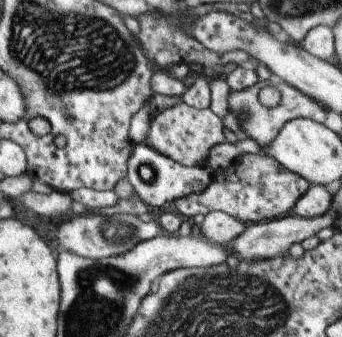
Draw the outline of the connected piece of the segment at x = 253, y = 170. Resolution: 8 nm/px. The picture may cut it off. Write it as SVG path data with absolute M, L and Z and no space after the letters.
M250 150L240 155L228 169L214 169L212 179L206 191L176 199L172 207L186 217L220 210L246 225L255 224L290 215L296 201L311 185L307 179L281 166L273 157Z

